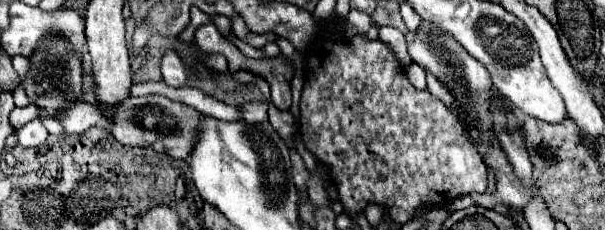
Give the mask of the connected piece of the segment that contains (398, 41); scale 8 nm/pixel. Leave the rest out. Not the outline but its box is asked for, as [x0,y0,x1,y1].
[379,26,415,68]

